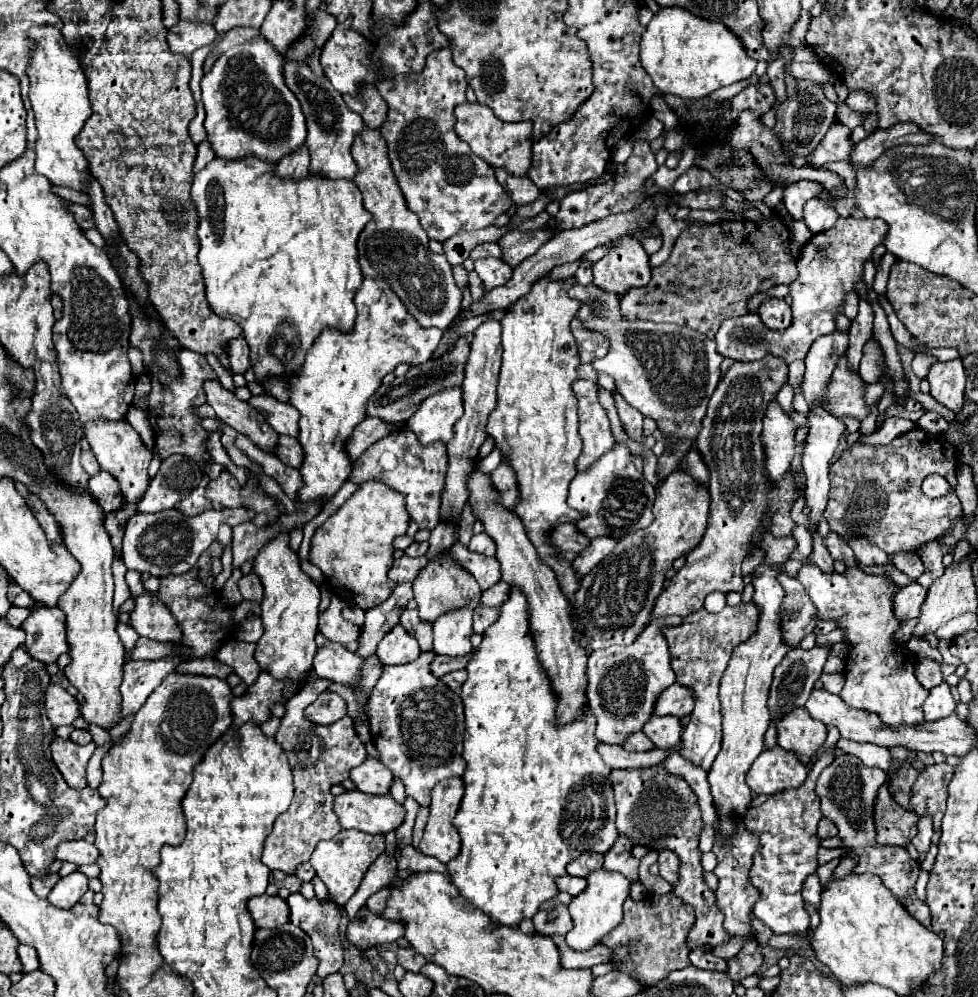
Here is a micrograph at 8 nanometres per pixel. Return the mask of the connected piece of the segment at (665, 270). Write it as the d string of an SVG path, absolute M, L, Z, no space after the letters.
M772 210L772 220L764 216L758 222L752 220L724 220L714 224L694 224L684 230L674 248L670 258L660 266L654 268L652 280L646 288L636 288L622 298L622 316L628 320L652 320L652 322L672 322L678 326L688 326L698 330L700 334L714 338L722 320L730 316L744 316L748 314L748 300L756 292L766 292L778 284L792 284L798 276L796 260L786 252L790 242L790 230L782 222L782 218Z

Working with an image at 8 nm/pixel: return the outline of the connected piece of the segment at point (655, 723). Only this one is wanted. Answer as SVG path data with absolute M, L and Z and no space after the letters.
M652 716L642 732L654 742L656 748L674 748L674 744L680 742L680 720L674 716Z

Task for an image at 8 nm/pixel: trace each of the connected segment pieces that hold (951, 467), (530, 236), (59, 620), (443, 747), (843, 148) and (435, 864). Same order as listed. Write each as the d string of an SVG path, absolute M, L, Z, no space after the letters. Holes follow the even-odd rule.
M910 430L902 436L898 436L896 440L892 440L886 446L862 446L862 444L854 444L850 450L844 452L844 456L834 462L830 466L830 480L832 480L832 488L830 488L830 502L824 510L824 516L830 524L830 530L838 532L838 536L842 536L844 540L848 538L868 538L870 542L874 542L878 548L882 548L888 554L896 554L896 552L910 552L916 550L920 544L926 544L930 540L936 540L940 536L944 536L950 528L952 518L962 514L962 506L956 494L946 494L940 498L928 498L926 494L922 494L922 480L930 474L940 474L942 478L948 480L948 484L952 488L956 488L956 448L952 444L948 444L942 436L928 436L924 430ZM930 444L938 444L940 448L930 448ZM908 482L910 488L908 490L900 490L900 486Z
M508 230L500 240L502 248L502 260L516 268L524 258L538 252L542 244L546 244L552 238L552 232L548 230L532 230L532 232L520 232L520 230Z
M38 608L22 624L26 630L26 652L44 664L56 662L60 654L68 652L66 622L58 608Z
M422 652L414 662L400 666L384 666L384 672L370 696L370 732L382 754L382 764L392 770L406 786L406 794L420 806L430 805L434 784L444 778L462 776L466 762L462 760L464 708L456 692L440 684L430 672L434 652Z
M834 122L830 132L824 136L822 144L814 150L814 156L810 156L810 166L822 168L828 162L850 162L850 152L854 144L850 142L850 128L842 126L840 122Z
M398 846L396 850L396 860L398 860L398 870L400 872L442 872L446 874L446 864L442 864L436 858L430 856L422 856L414 846Z

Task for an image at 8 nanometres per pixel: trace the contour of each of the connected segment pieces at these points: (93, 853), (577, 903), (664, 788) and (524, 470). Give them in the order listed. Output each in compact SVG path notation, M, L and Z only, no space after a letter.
M66 840L62 842L56 852L54 858L60 862L74 862L74 864L90 864L98 860L98 850L94 848L94 844L88 844L86 840Z
M604 868L590 872L586 876L586 890L572 898L570 902L570 916L574 920L574 928L566 934L566 942L574 950L588 950L600 942L602 936L606 936L614 926L622 920L622 904L630 896L630 880L622 874L608 872Z
M662 764L650 766L650 768L632 768L632 770L614 770L612 772L614 782L614 798L616 798L616 826L618 834L626 836L632 844L648 846L650 850L670 850L676 852L680 858L680 870L678 870L678 884L674 886L672 894L682 898L686 904L692 904L696 910L696 924L692 926L688 934L688 948L714 948L718 944L724 944L730 940L730 934L724 930L722 922L724 916L714 904L714 892L706 886L702 878L702 866L700 866L700 850L698 850L698 838L702 832L702 816L698 798L692 792L692 804L690 804L690 786L682 776L676 776L676 788L674 788L674 774L670 774Z
M544 274L532 284L526 296L506 308L506 316L500 320L504 354L498 400L488 416L486 434L494 438L494 446L502 452L502 460L510 462L514 468L520 492L520 502L514 506L514 514L522 520L540 560L554 570L568 602L574 602L574 594L580 588L580 576L570 562L558 558L558 550L550 544L550 532L558 524L582 518L578 510L566 504L568 484L576 476L576 460L582 454L576 396L572 392L572 382L578 380L576 368L580 366L580 358L570 330L580 300L570 298L568 290L570 282L552 282L550 276Z

